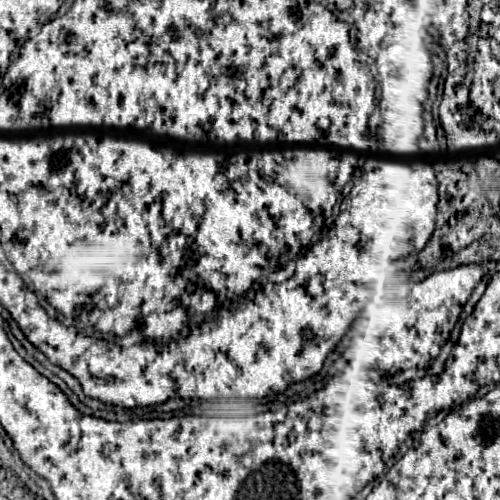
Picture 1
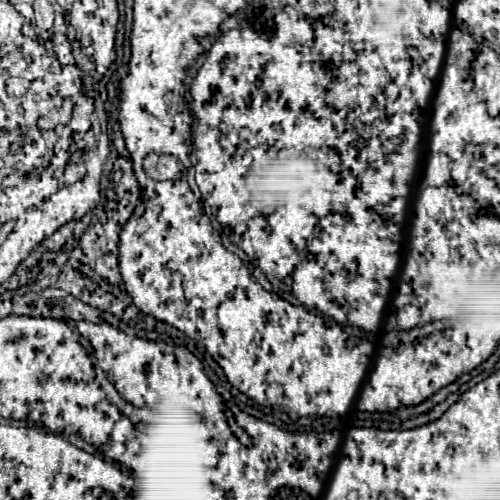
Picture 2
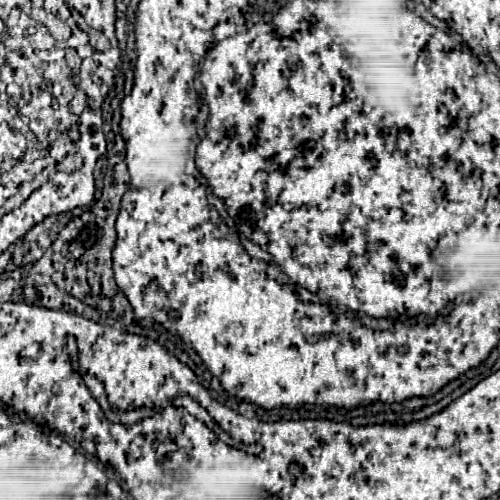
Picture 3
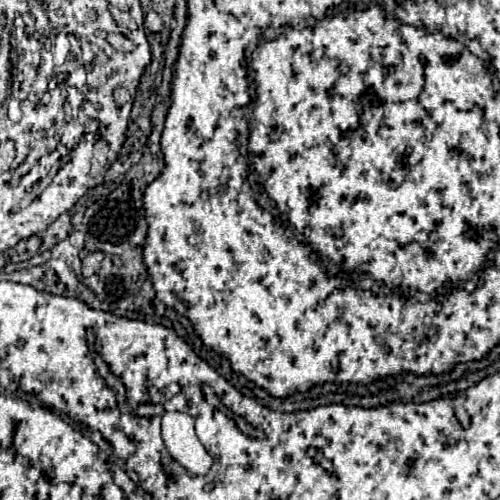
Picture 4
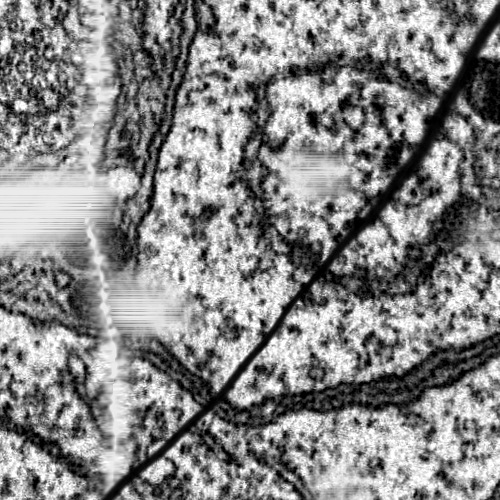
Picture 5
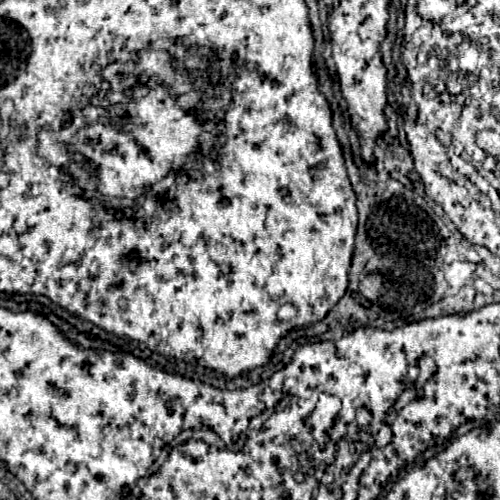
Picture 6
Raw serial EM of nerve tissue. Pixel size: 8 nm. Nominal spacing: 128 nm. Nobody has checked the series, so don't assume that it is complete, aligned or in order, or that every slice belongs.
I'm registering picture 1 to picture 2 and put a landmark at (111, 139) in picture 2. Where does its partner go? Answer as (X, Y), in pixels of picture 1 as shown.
(433, 124)

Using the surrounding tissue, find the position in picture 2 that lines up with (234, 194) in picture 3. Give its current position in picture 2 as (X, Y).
(246, 203)

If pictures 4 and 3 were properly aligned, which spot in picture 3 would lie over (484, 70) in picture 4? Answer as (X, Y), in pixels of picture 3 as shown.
(454, 72)

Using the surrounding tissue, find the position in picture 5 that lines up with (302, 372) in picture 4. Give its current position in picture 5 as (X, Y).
(266, 391)

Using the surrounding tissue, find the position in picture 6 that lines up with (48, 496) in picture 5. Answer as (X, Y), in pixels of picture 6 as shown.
(443, 478)

